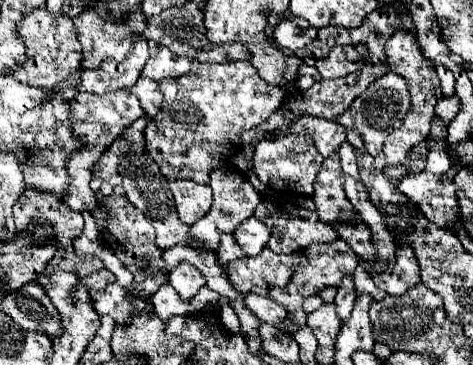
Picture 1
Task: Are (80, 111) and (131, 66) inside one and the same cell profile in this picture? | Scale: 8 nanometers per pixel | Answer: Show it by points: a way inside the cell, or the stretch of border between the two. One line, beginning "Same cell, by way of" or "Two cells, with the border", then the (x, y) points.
Two cells, with the border (79, 92), (85, 91), (93, 94), (105, 95), (107, 92), (112, 92), (114, 89), (130, 89)

